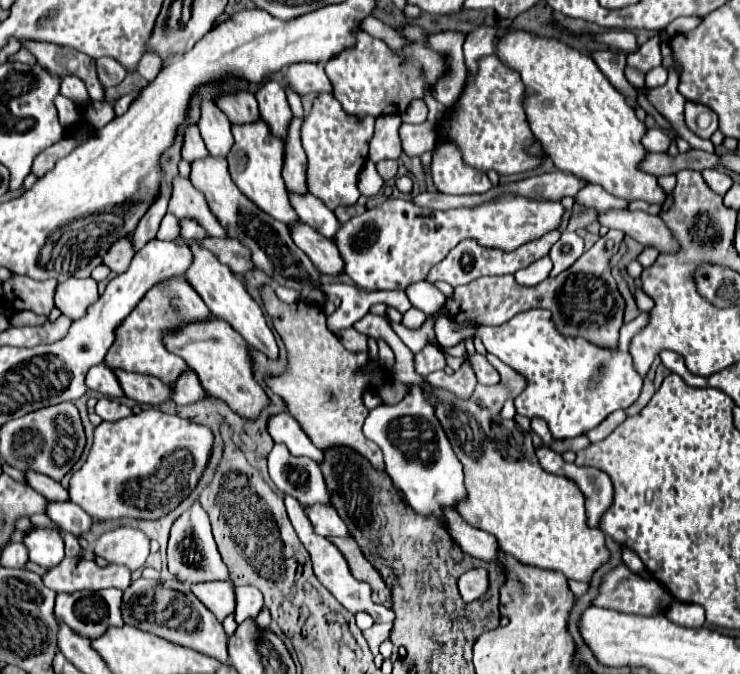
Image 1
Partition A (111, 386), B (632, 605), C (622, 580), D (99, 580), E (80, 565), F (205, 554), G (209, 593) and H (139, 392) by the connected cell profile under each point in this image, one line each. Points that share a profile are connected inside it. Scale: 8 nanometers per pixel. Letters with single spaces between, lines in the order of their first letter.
A
B C
D E
F
G
H

